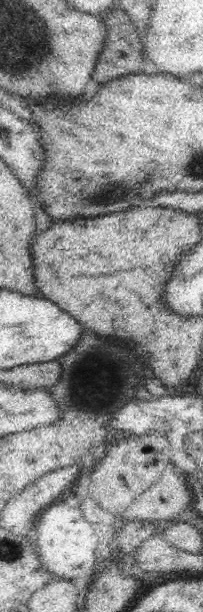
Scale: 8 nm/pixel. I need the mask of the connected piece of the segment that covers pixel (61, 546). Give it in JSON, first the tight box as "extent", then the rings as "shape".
{"extent":[36,492,98,581],"shape":[[[73,492],[64,493],[54,504],[50,510],[42,512],[46,516],[42,518],[42,534],[38,534],[40,542],[36,546],[40,564],[46,566],[51,576],[57,580],[61,578],[64,578],[64,581],[76,580],[92,574],[98,560],[96,556],[98,540],[92,528],[94,525],[84,520],[79,504],[74,504]]]}

